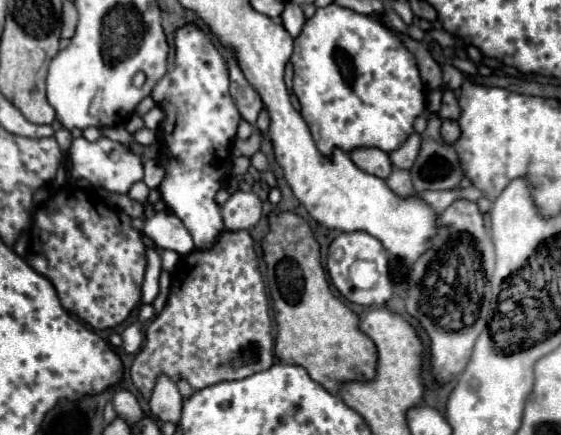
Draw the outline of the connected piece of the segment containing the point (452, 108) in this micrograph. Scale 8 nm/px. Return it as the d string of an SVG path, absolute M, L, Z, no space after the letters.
M447 89L447 91L443 93L443 99L441 99L439 117L441 117L441 119L459 119L459 113L461 113L461 109L459 109L459 105L457 105L457 99L455 99L455 95Z

